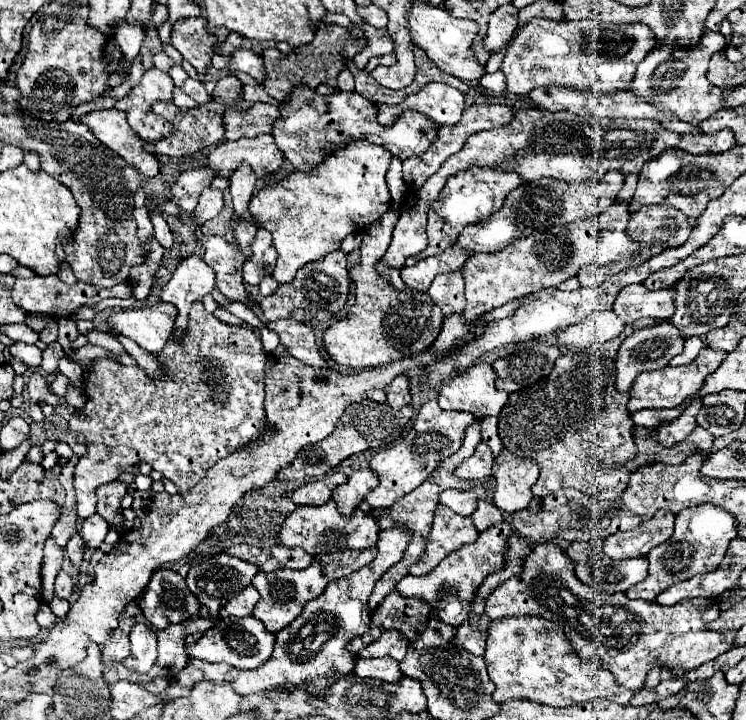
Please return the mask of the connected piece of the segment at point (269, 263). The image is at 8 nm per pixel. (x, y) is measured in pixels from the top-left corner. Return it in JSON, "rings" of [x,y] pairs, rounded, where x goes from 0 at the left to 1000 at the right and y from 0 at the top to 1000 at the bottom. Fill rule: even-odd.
{"rings":[[[353,315],[345,318],[345,329],[336,340],[339,357],[326,368],[326,390],[334,396],[347,396],[347,390],[366,379],[371,349],[363,338],[363,324],[358,324]]]}

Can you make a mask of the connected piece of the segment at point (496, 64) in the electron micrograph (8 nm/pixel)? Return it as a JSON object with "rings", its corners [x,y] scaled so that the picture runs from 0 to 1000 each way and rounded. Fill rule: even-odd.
{"rings":[[[692,42],[688,46],[686,54],[684,56],[684,58],[676,67],[673,67],[669,72],[658,76],[658,79],[655,81],[654,86],[650,90],[651,101],[655,101],[655,100],[658,101],[658,100],[664,100],[669,97],[672,88],[674,85],[674,81],[677,78],[680,65],[682,64],[682,61],[688,57],[690,51],[692,51]]]}

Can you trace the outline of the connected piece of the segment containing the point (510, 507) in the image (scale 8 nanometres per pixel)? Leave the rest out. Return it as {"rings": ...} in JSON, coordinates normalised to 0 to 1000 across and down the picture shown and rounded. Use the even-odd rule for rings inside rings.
{"rings":[[[672,624],[672,632],[661,643],[661,663],[664,663],[661,699],[677,713],[693,713],[693,710],[704,707],[714,693],[712,676],[717,674],[717,668],[723,663],[723,646],[714,638],[696,638],[690,629]]]}

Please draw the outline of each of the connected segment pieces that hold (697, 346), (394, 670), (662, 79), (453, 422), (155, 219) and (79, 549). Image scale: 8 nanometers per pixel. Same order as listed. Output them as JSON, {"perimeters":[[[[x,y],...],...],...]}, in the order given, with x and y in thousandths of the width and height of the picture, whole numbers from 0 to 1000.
{"perimeters":[[[[937,468],[921,471],[921,474],[918,474],[916,490],[908,493],[908,496],[902,496],[902,499],[897,501],[897,507],[902,507],[902,510],[908,510],[908,507],[921,507],[921,504],[926,504],[926,501],[937,493],[940,485],[942,485],[942,474],[940,474]]],[[[511,913],[511,915],[479,915],[476,921],[476,938],[481,940],[503,940],[519,949],[529,949],[538,943],[535,921],[524,913]]],[[[945,43],[937,60],[932,60],[932,68],[883,63],[878,71],[873,71],[873,76],[867,76],[867,82],[862,82],[862,88],[857,88],[846,124],[851,132],[870,138],[878,149],[902,154],[913,168],[937,174],[942,165],[969,149],[969,126],[956,121],[945,107],[953,76],[966,68],[972,68],[972,51],[956,43]]],[[[586,554],[572,557],[564,565],[548,604],[535,618],[500,632],[495,651],[508,663],[508,674],[492,688],[492,693],[489,693],[492,701],[503,704],[503,707],[524,704],[529,696],[535,696],[538,690],[551,685],[556,676],[562,676],[586,651],[586,646],[597,635],[607,632],[621,618],[623,596],[631,588],[637,588],[637,579],[631,574],[597,571],[588,565]]],[[[202,290],[202,310],[205,310],[205,321],[208,321],[210,335],[213,335],[221,346],[229,346],[229,340],[232,340],[232,324],[229,324],[227,313],[221,310],[218,299],[213,299],[213,293],[208,293],[208,290]]],[[[106,743],[95,746],[95,749],[92,749],[92,754],[90,754],[90,760],[87,760],[90,774],[95,776],[95,782],[98,782],[98,788],[101,788],[101,790],[106,790],[106,788],[109,788],[109,782],[111,782],[111,776],[114,776],[111,763],[114,763],[114,760],[111,760],[111,749],[109,749]]]]}

